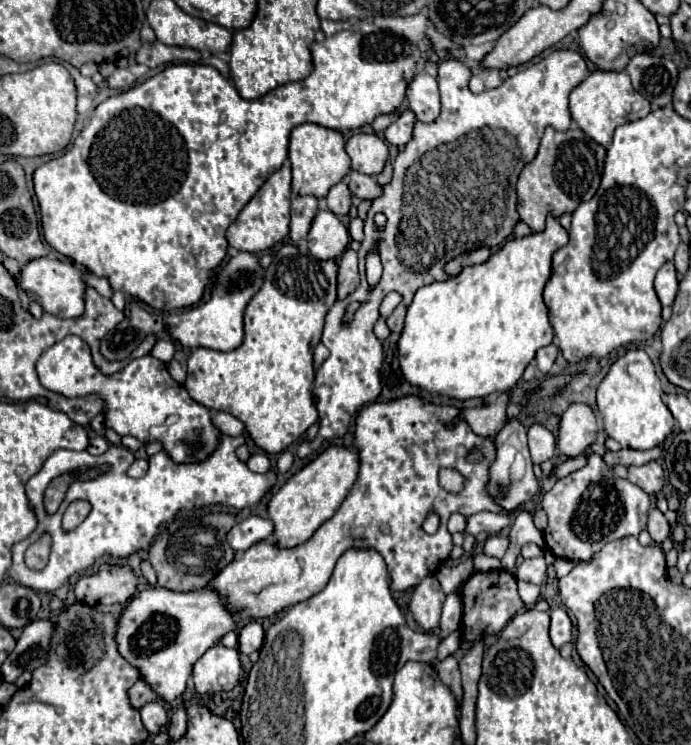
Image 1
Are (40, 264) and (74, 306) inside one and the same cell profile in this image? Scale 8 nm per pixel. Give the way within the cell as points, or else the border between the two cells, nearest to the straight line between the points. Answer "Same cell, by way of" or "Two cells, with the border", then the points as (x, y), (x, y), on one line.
Same cell, by way of (55, 286)

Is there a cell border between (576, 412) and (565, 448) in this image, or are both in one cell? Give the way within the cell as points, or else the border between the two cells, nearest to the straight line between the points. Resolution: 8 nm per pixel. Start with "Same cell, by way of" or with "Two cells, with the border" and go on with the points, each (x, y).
Same cell, by way of (571, 429)

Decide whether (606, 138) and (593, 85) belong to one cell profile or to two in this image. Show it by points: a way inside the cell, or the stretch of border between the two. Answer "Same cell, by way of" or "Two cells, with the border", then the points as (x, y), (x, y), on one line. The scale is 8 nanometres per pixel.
Same cell, by way of (601, 135), (592, 116)

